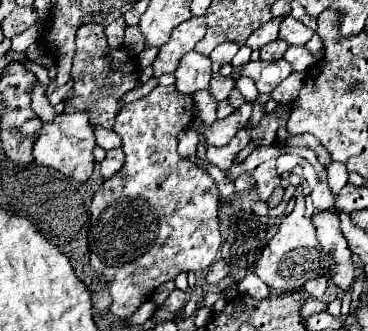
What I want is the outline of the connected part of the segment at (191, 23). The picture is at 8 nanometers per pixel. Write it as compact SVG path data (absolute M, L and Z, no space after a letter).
M205 16L199 18L189 18L183 24L179 24L173 34L171 40L167 44L163 44L159 48L159 54L153 62L153 70L155 76L163 76L163 74L171 74L175 72L175 68L179 66L179 60L191 52L195 48L195 44L205 36L207 32L207 24L205 24Z

